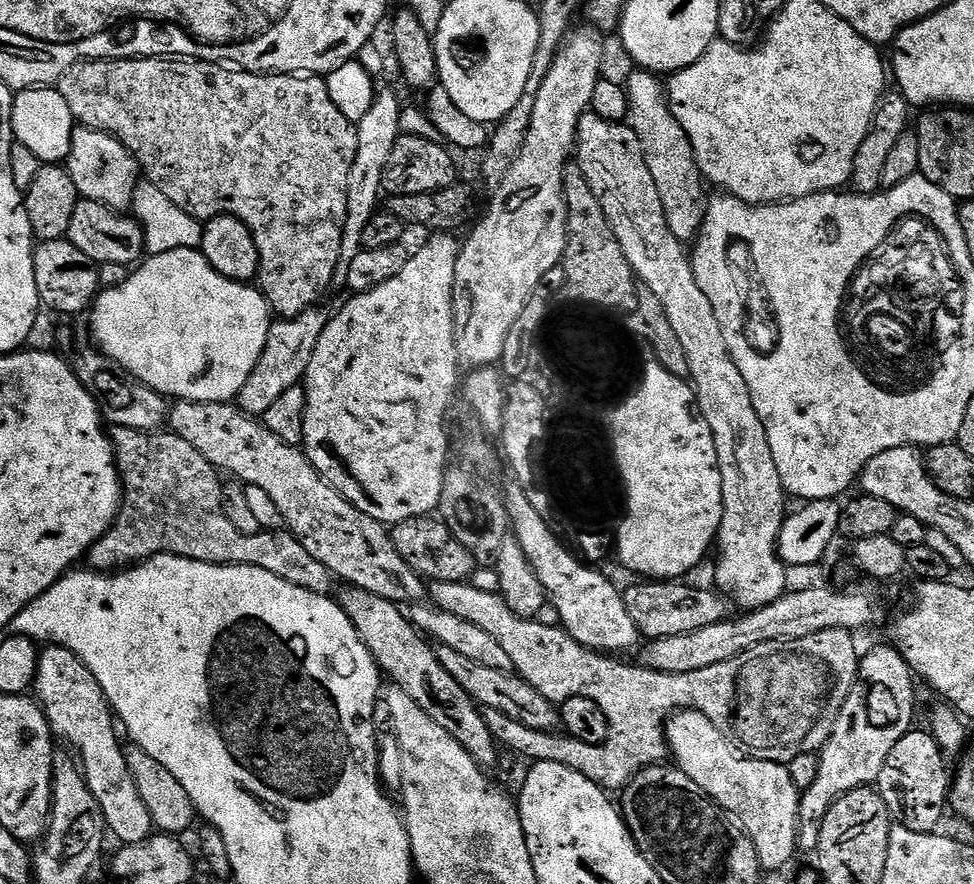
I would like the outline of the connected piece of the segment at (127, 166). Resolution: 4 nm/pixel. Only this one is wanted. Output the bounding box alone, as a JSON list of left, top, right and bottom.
[66,127,142,210]

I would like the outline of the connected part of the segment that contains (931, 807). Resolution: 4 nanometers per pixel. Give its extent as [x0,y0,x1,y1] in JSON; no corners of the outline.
[878,730,950,832]

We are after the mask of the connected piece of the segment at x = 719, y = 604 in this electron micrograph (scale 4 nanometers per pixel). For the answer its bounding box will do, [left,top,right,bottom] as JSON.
[623,580,729,641]

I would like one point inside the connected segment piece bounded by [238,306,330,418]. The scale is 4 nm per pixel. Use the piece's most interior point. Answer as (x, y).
(284, 363)

